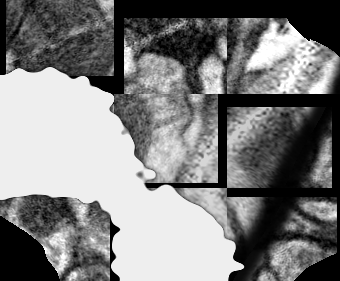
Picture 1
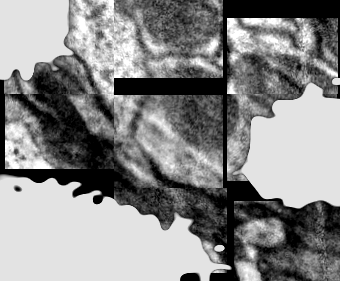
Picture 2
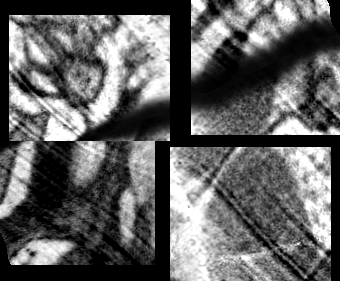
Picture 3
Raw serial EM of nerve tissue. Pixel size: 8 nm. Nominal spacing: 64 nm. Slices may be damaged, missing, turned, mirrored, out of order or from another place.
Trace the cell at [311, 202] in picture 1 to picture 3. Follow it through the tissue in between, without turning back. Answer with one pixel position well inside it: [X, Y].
[42, 84]

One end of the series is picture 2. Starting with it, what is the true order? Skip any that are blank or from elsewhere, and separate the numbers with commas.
2, 1, 3

